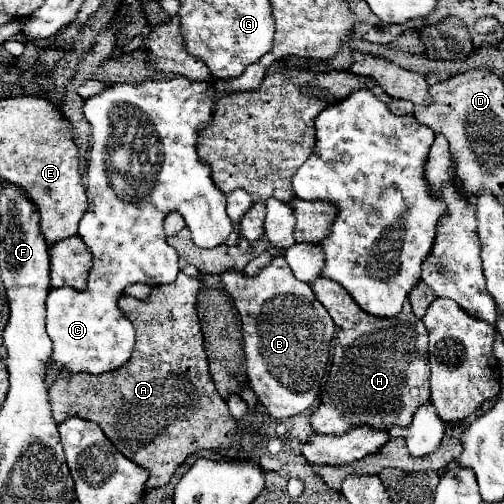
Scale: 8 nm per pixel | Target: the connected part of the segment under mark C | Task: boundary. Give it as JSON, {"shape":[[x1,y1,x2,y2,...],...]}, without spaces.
{"shape":[[174,76,172,80,146,80,145,82,140,82,140,84,114,84,114,86,106,88,106,90,102,90,100,94,84,100,82,112,84,112,84,118,88,120,88,124,92,126,92,148,90,148,88,172,86,172,88,208,86,208,86,212,84,212,84,216,80,220,78,236,84,240,84,244,92,252,94,266,90,268,90,278,88,278,88,286,86,286,84,292,78,292,72,286,62,286,62,288,50,290,50,294,48,294,48,300,46,300,46,332,48,332,50,340,52,340,52,354,50,354,50,360,48,360,48,374,72,376,72,374,78,374,78,372,86,372,86,374,92,374,92,376,100,376,104,372,112,372,112,370,124,366,130,360,130,354,132,354,132,348,134,348,134,326,130,324,130,320,118,308,118,298,122,296,122,292,124,292,124,288,128,284,136,284,136,282,169,284,176,280,180,272,178,255,176,255,175,249,167,243,163,229,164,219,169,212,178,211,182,214,182,218,186,218,186,224,188,224,188,228,192,232,194,244,200,246,200,248,214,248,218,244,224,244,224,240,230,236,230,232,234,232,234,224,232,224,230,216,226,214,226,198,214,186,214,182,210,178,210,172,208,172,208,164,204,164,196,154,196,136,198,136,196,130,210,122,208,118,212,114,212,104,214,104,214,90,212,90,210,84,190,84,190,80,186,80,182,76]]}

